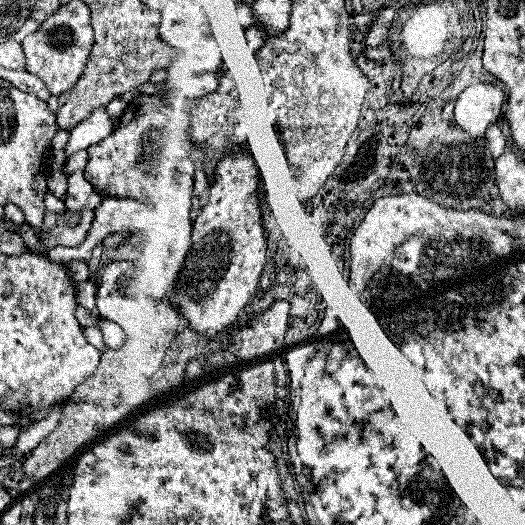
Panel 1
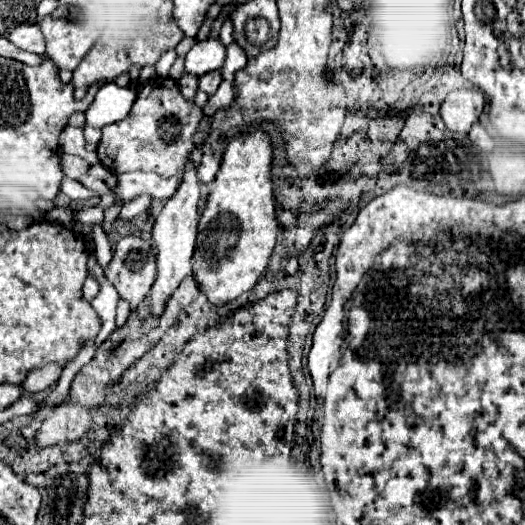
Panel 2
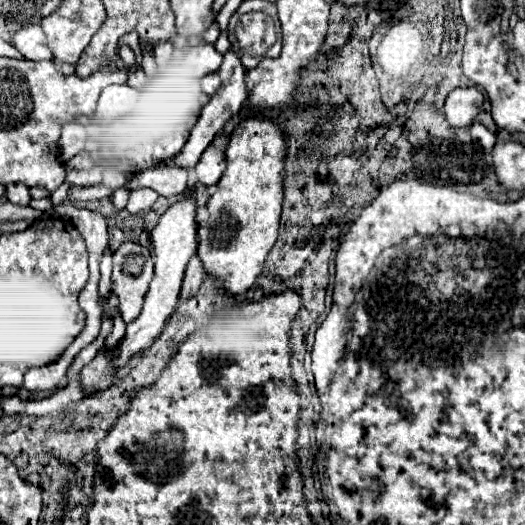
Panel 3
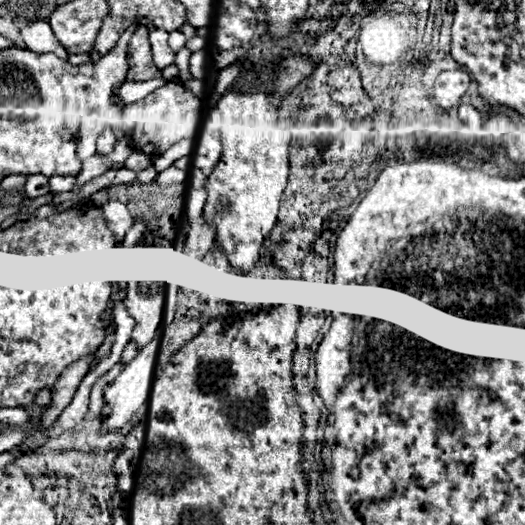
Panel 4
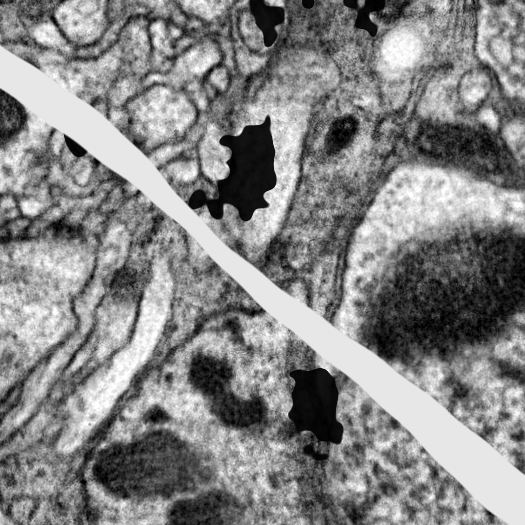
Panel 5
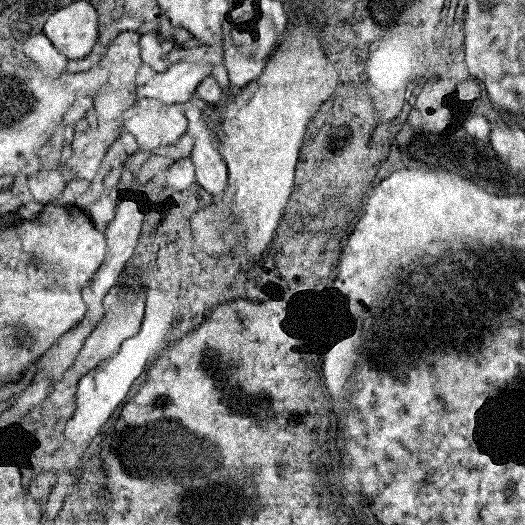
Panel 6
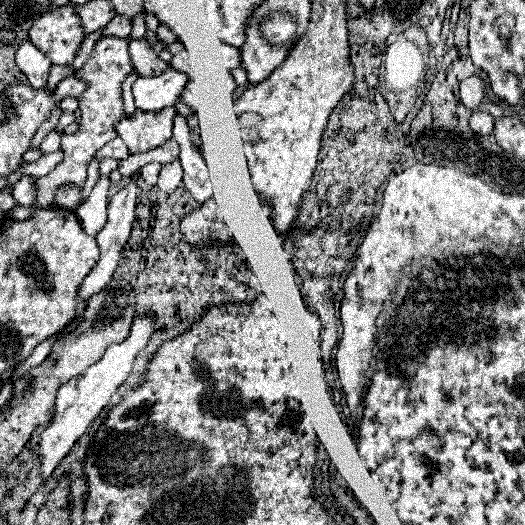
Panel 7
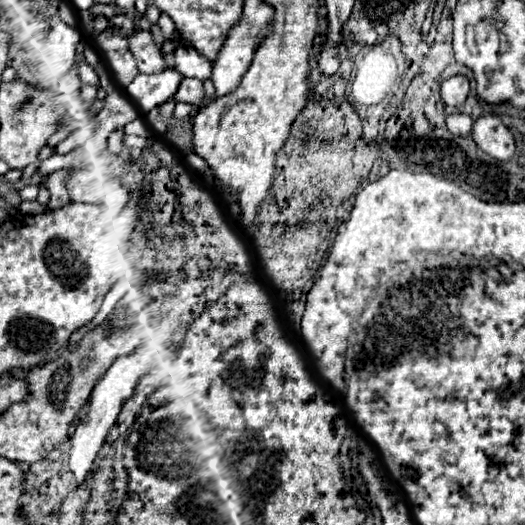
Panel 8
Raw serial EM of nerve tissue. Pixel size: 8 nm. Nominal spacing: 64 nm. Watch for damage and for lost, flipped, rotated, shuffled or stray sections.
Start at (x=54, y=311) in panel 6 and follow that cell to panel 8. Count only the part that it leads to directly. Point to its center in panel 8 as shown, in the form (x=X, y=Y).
(x=40, y=278)

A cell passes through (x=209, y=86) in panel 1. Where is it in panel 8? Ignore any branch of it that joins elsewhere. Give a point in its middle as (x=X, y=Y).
(x=190, y=90)

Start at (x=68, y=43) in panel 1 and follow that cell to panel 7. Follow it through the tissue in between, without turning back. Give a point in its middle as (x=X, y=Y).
(x=58, y=34)

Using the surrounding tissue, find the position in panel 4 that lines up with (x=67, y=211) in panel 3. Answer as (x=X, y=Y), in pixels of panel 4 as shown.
(x=86, y=201)

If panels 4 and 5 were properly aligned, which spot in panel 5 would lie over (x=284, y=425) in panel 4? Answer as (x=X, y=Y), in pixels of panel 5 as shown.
(x=277, y=419)

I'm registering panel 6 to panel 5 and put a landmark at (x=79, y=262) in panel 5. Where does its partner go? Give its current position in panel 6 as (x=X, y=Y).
(x=89, y=249)

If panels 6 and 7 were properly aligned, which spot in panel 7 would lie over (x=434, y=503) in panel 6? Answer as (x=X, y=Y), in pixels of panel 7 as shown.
(x=440, y=501)

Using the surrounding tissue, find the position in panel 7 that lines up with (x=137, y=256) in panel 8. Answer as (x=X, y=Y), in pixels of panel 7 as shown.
(x=117, y=274)

